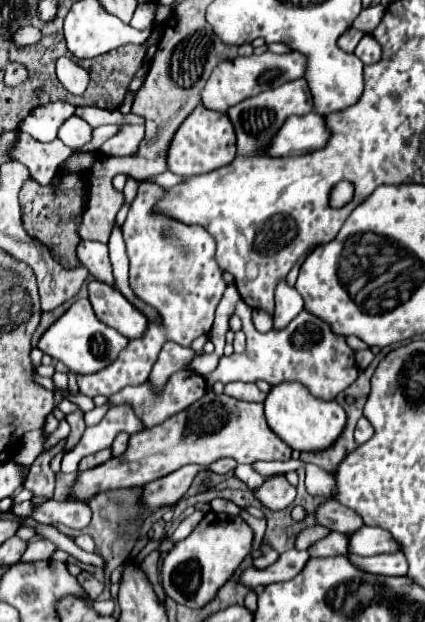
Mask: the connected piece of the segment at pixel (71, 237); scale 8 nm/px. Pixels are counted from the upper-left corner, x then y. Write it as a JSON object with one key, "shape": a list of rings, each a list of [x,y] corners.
{"shape":[[[77,174],[59,176],[49,186],[41,186],[33,178],[29,178],[19,192],[19,202],[23,210],[23,226],[27,234],[41,240],[51,250],[51,256],[65,268],[79,266],[79,260],[75,258],[75,246],[81,240],[77,234],[77,226],[81,222],[85,196],[87,194],[83,190],[83,180]]]}

